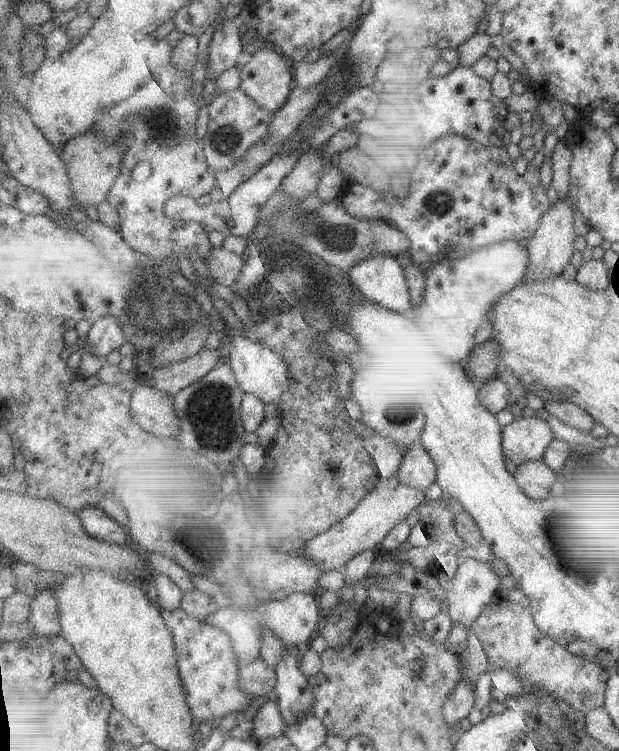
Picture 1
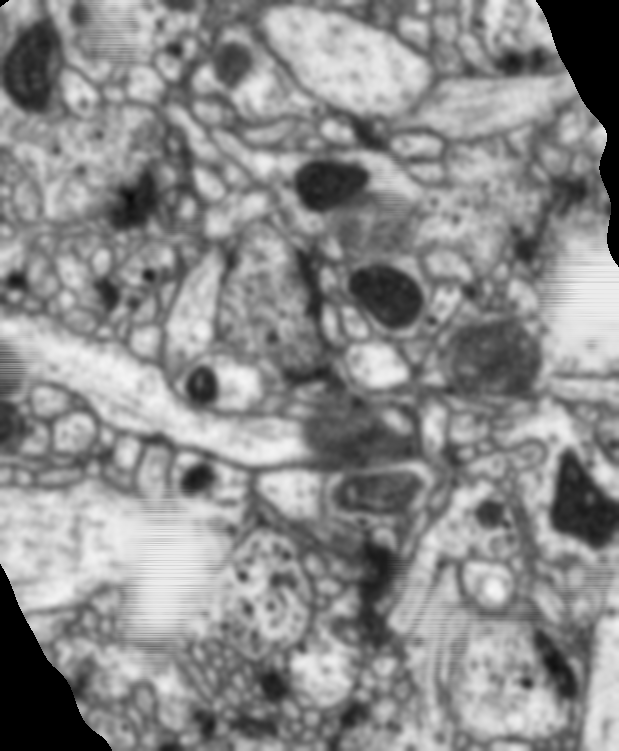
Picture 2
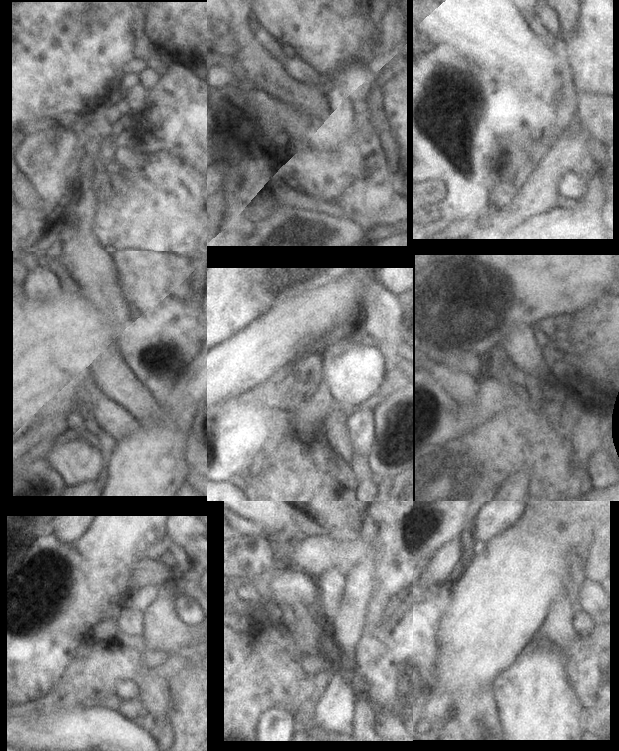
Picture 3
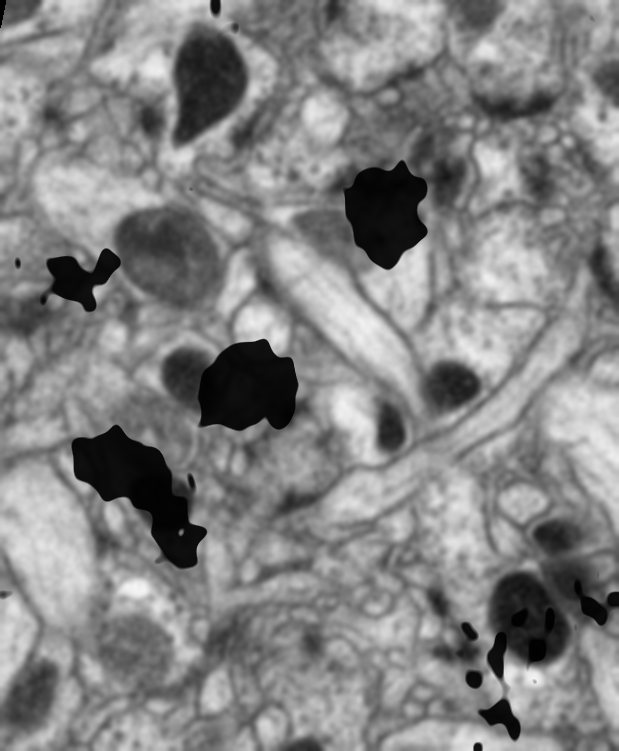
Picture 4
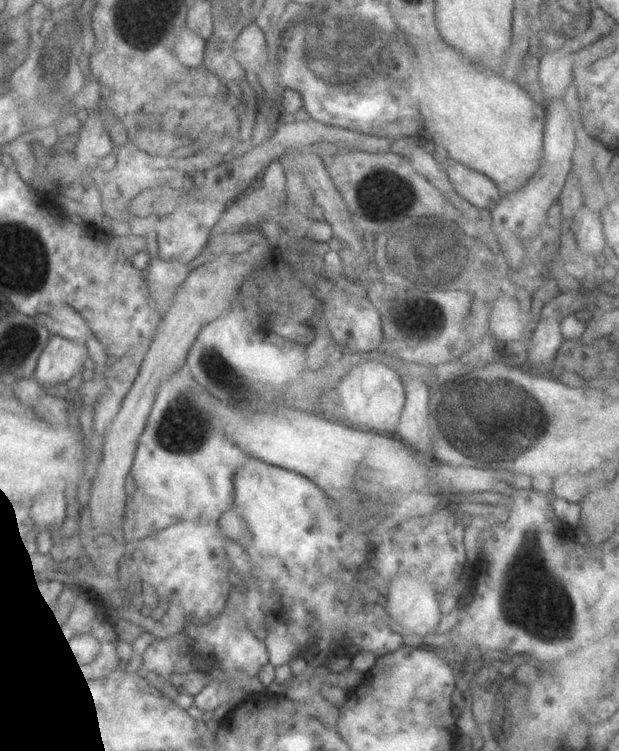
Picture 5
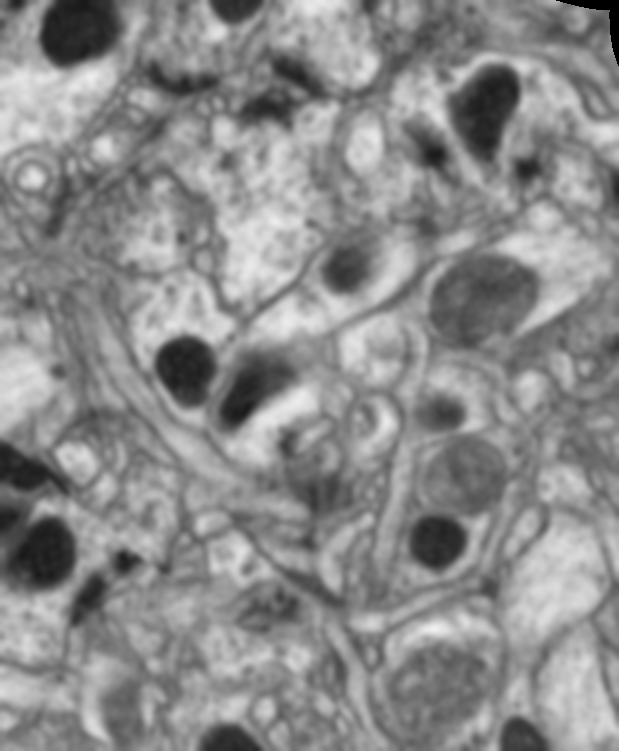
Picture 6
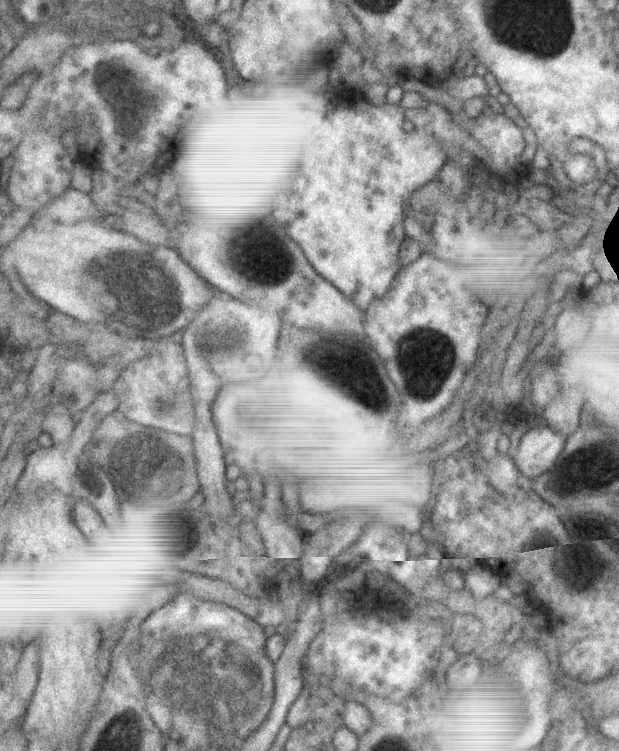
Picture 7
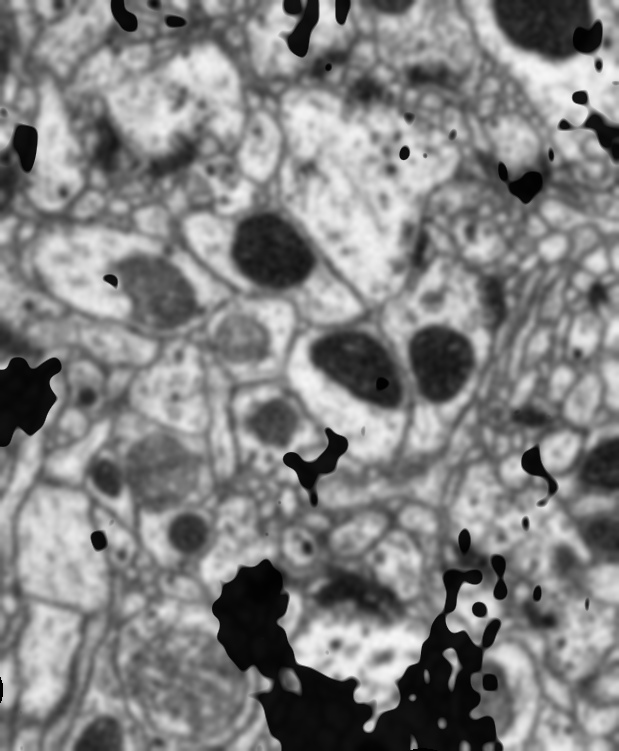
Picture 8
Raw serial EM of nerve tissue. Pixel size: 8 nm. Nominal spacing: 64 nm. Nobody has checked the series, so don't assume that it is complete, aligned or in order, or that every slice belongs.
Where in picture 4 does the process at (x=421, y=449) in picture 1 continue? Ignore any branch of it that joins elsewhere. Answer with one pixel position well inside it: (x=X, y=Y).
(x=402, y=526)

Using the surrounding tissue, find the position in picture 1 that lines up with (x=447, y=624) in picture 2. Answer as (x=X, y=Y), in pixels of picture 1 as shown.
(x=320, y=74)

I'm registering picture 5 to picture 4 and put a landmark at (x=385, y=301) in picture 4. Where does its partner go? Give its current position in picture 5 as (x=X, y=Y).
(x=275, y=476)

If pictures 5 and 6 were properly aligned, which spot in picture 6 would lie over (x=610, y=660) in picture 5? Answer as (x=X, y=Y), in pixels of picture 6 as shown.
(x=539, y=34)

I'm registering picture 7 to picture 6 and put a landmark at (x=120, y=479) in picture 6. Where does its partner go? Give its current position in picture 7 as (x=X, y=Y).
(x=493, y=470)

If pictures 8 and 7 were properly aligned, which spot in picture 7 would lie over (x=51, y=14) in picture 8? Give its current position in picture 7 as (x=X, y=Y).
(x=35, y=14)

